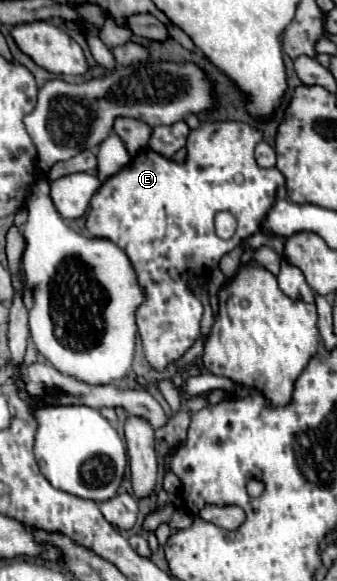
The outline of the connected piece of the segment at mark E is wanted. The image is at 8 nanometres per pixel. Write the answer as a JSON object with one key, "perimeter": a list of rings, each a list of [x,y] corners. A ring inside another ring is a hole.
{"perimeter":[[[202,121],[200,127],[188,137],[188,157],[184,163],[166,159],[152,149],[142,149],[130,165],[106,179],[90,201],[90,213],[86,217],[86,229],[90,237],[108,239],[118,245],[128,255],[138,285],[144,291],[144,301],[138,305],[134,315],[146,359],[158,371],[162,371],[168,363],[178,361],[180,355],[200,337],[200,319],[204,307],[194,297],[190,279],[208,275],[214,267],[218,267],[220,259],[228,251],[238,247],[246,237],[260,231],[260,223],[276,201],[276,191],[286,185],[284,175],[276,167],[262,169],[256,163],[254,147],[262,139],[262,131],[248,123]],[[218,211],[230,211],[238,221],[238,229],[228,241],[216,237],[214,233],[214,215]]]}

